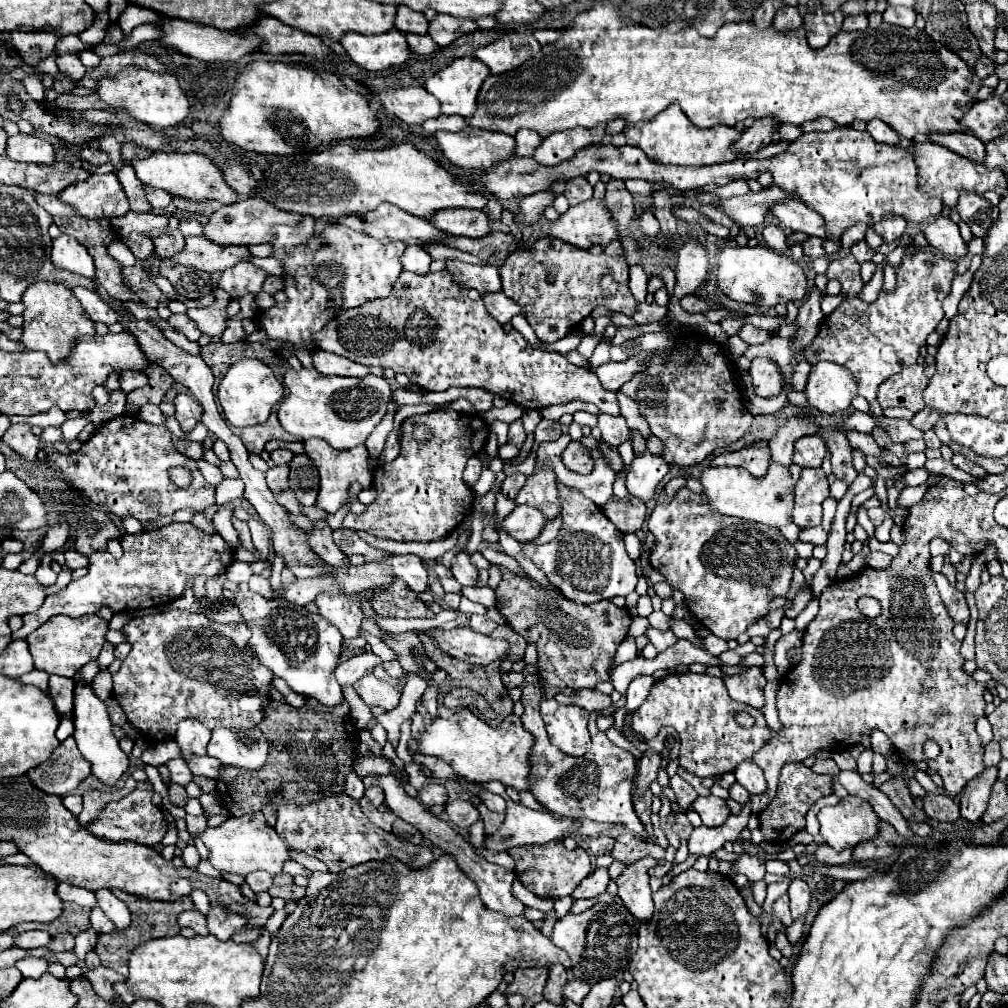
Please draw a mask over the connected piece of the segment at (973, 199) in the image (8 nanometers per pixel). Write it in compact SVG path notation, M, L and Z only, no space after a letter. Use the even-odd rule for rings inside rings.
M973 192L961 194L955 208L957 208L961 220L969 224L973 236L977 236L977 238L983 238L987 234L987 228L991 228L991 224L999 216L997 206L991 206L985 198L981 198L979 194L973 194Z

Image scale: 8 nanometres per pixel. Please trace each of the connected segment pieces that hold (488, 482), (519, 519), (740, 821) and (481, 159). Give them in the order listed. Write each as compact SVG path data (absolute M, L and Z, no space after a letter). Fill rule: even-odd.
M483 465L479 480L473 487L474 491L483 496L488 493L495 484L496 474L487 466Z
M517 506L503 522L501 528L513 536L517 542L529 542L539 536L545 526L543 514L533 506Z
M751 802L743 804L741 812L737 816L731 814L727 822L721 824L719 828L707 828L707 826L695 828L689 838L689 852L699 856L709 856L715 850L723 848L727 842L735 842L739 832L747 828L749 816L751 816Z
M469 126L457 134L437 132L437 140L449 162L459 168L479 170L487 168L487 164L495 164L495 160L515 156L515 138L503 132L487 132Z

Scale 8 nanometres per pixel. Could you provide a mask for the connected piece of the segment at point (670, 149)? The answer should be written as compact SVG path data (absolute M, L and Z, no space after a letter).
M671 104L669 108L659 112L659 116L647 120L647 122L633 124L633 128L635 128L635 132L631 132L631 128L623 130L627 136L627 144L641 148L643 152L647 152L647 156L651 156L651 160L657 160L661 164L709 166L709 164L729 162L739 156L739 152L735 152L735 148L733 148L733 144L741 136L737 128L715 126L715 128L699 130L699 128L695 128L695 124L691 124L687 120L687 116L683 114L683 110L677 104Z

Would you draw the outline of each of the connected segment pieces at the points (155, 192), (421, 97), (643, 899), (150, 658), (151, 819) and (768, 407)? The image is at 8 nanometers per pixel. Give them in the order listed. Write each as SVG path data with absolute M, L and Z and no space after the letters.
M145 186L145 194L147 194L147 200L151 202L153 208L167 208L171 204L171 194L159 190L159 188L151 188L151 186Z
M425 88L383 90L383 106L401 118L405 124L423 124L429 118L441 116L439 100Z
M645 856L643 860L625 866L621 876L617 878L619 898L641 924L649 922L653 916L653 900L651 900L649 874L647 874L647 870L653 866L657 866L657 860L653 856Z
M165 610L165 612L155 612L155 614L149 614L149 616L143 616L143 618L129 620L123 626L123 634L125 634L125 640L131 644L131 652L123 660L119 672L113 674L113 698L121 704L127 720L139 732L143 732L143 736L171 736L173 738L175 732L177 732L177 724L181 720L187 720L187 718L197 718L209 730L215 730L215 728L251 730L251 728L257 728L259 722L265 718L265 706L271 700L269 690L271 690L271 684L273 684L273 674L263 664L259 664L259 660L255 658L251 648L247 648L247 640L251 638L251 630L247 628L247 624L221 624L221 622L215 622L215 620L207 618L205 614L193 614L193 612L187 612L187 610Z
M139 782L139 786L129 796L121 798L119 802L109 802L101 812L101 818L85 824L85 828L91 834L95 834L99 838L105 838L105 840L113 840L113 842L135 840L137 844L153 846L153 844L163 840L163 836L167 832L167 822L165 822L163 812L157 806L153 806L151 796L153 796L151 782Z
M785 390L773 398L764 399L754 395L749 398L745 397L744 401L745 407L753 415L774 413L789 404Z

